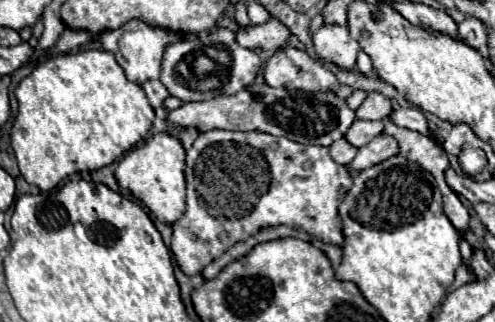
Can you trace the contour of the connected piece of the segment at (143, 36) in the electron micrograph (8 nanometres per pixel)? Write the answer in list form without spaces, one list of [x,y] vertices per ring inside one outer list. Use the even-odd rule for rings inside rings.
[[[130,20],[128,24],[120,26],[118,30],[110,30],[100,34],[102,38],[102,48],[112,52],[120,66],[126,70],[126,78],[136,84],[144,84],[146,80],[158,80],[160,78],[160,66],[162,66],[162,54],[164,46],[174,40],[172,32],[164,28],[154,28],[148,26],[142,20]]]

